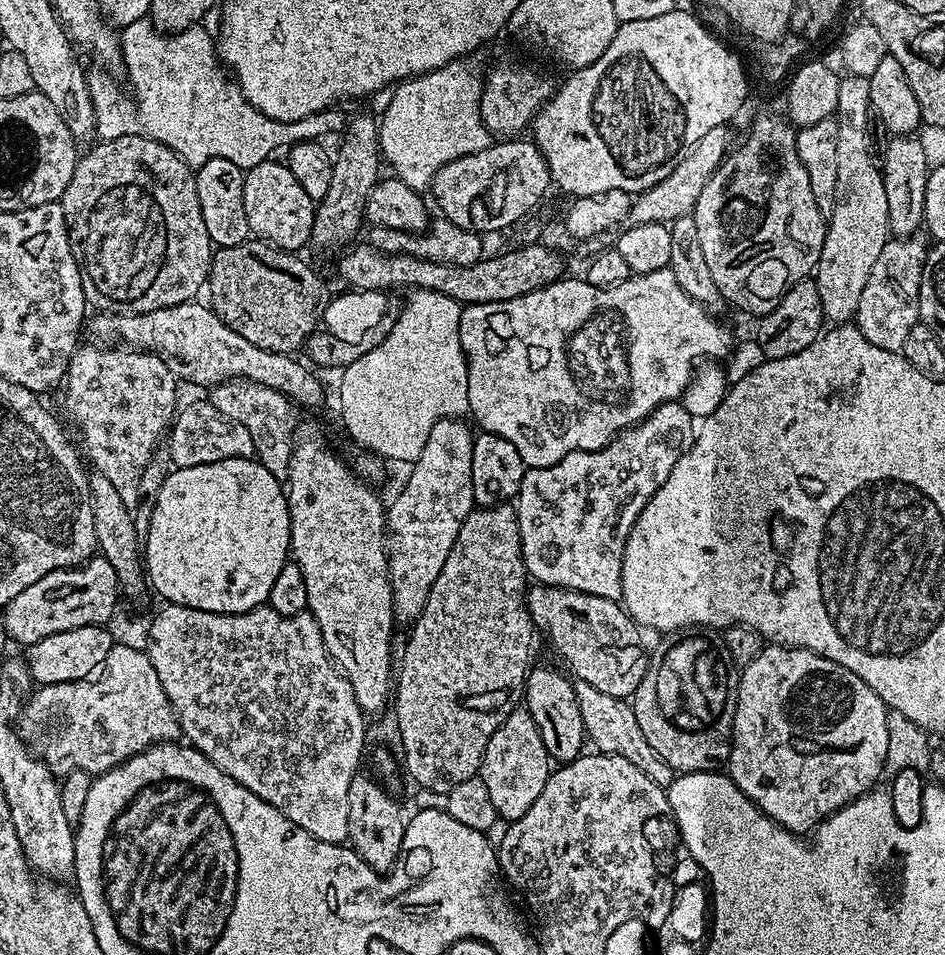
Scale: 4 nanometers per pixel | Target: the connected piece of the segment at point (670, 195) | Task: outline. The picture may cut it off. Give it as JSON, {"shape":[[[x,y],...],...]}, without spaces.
{"shape":[[[714,126],[714,130],[710,130],[703,138],[698,138],[696,145],[682,157],[678,166],[674,166],[674,170],[666,179],[650,186],[633,199],[627,223],[658,222],[669,225],[673,220],[689,215],[696,207],[698,194],[702,194],[706,182],[710,182],[716,165],[724,159],[729,151],[728,131],[729,129],[725,126]]]}

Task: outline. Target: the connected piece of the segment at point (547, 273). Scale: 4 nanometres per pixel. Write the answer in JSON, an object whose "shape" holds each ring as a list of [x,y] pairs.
{"shape":[[[541,242],[525,243],[525,248],[516,248],[513,252],[502,253],[501,256],[485,255],[470,266],[419,260],[416,256],[388,256],[367,243],[360,243],[343,253],[345,256],[340,260],[340,276],[348,284],[364,288],[365,293],[389,290],[388,288],[425,288],[431,292],[446,294],[462,306],[467,306],[525,296],[534,290],[550,286],[565,275],[563,258],[554,249],[540,244]]]}

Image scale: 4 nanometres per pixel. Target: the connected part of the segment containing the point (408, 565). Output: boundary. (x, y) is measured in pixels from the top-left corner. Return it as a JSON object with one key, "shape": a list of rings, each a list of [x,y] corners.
{"shape":[[[449,418],[440,420],[434,426],[434,430],[430,430],[430,438],[426,438],[426,446],[422,450],[422,454],[418,454],[418,458],[411,465],[412,473],[408,476],[408,481],[404,484],[404,489],[393,498],[392,504],[386,508],[386,543],[388,546],[388,577],[390,578],[390,586],[392,587],[392,611],[395,619],[400,620],[405,626],[411,625],[420,615],[426,606],[426,598],[430,594],[430,590],[434,586],[434,578],[438,578],[438,574],[442,574],[442,566],[446,566],[446,558],[450,558],[450,550],[454,546],[454,538],[458,538],[458,530],[462,530],[462,522],[474,511],[474,486],[471,484],[471,454],[474,432],[464,425],[465,421],[460,418]]]}

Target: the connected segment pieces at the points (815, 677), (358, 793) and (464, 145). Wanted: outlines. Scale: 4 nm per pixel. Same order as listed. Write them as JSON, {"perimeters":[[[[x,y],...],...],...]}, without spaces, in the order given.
{"perimeters":[[[[766,646],[762,650],[762,654],[758,654],[758,658],[754,658],[754,662],[743,665],[742,671],[738,676],[738,683],[736,686],[736,709],[734,710],[734,722],[732,723],[732,749],[726,761],[726,775],[731,778],[738,786],[738,790],[746,798],[750,798],[750,802],[754,802],[761,808],[766,815],[776,824],[782,825],[787,832],[794,832],[797,834],[811,833],[821,822],[828,816],[832,816],[839,810],[845,808],[852,800],[856,800],[859,796],[863,796],[866,792],[871,792],[877,787],[876,779],[879,776],[885,775],[884,763],[887,758],[887,716],[889,709],[884,707],[882,698],[878,698],[878,694],[874,694],[874,690],[870,690],[870,686],[866,686],[866,682],[862,682],[862,678],[858,678],[858,674],[850,674],[850,670],[846,670],[846,666],[838,666],[838,662],[830,662],[830,658],[822,658],[818,654],[814,654],[805,648],[786,648],[783,646]]],[[[358,774],[350,782],[348,799],[348,840],[350,847],[369,864],[374,871],[387,874],[396,867],[402,850],[402,838],[406,816],[400,813],[387,790],[375,775]]],[[[476,58],[452,60],[433,72],[414,76],[391,89],[392,97],[380,116],[379,144],[383,159],[392,163],[395,179],[423,193],[436,171],[452,160],[489,147],[494,137],[480,113],[486,68]]]]}

